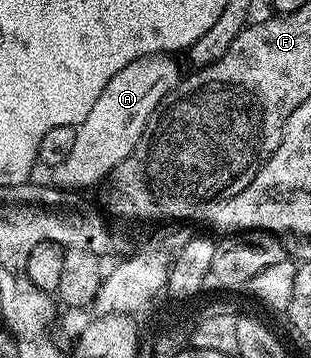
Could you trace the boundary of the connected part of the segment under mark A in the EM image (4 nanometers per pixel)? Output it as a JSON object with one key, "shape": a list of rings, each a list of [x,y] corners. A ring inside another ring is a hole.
{"shape":[[[150,54],[148,58],[138,58],[133,64],[121,68],[109,84],[97,96],[89,116],[75,127],[73,148],[61,164],[53,168],[54,185],[67,192],[81,192],[85,186],[110,179],[111,173],[127,159],[129,152],[141,140],[145,124],[163,97],[181,80],[179,66],[170,54]]]}

